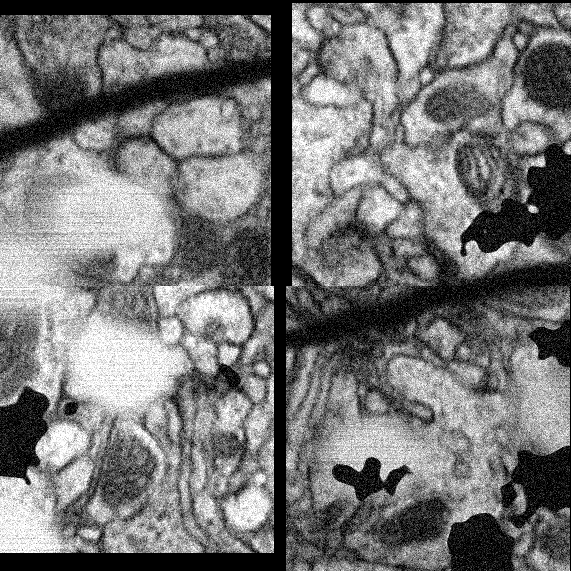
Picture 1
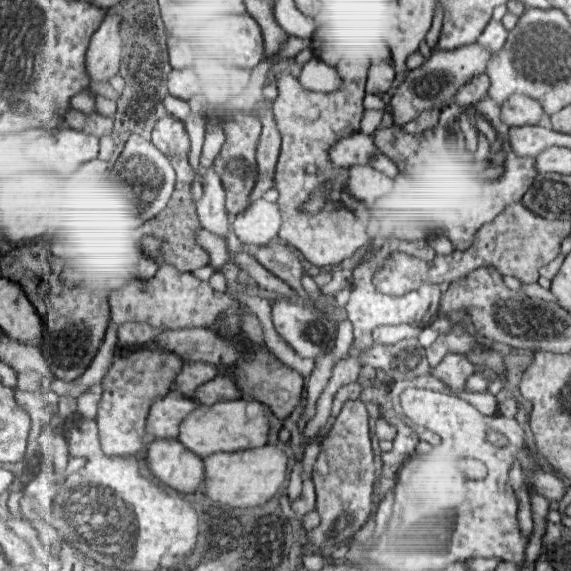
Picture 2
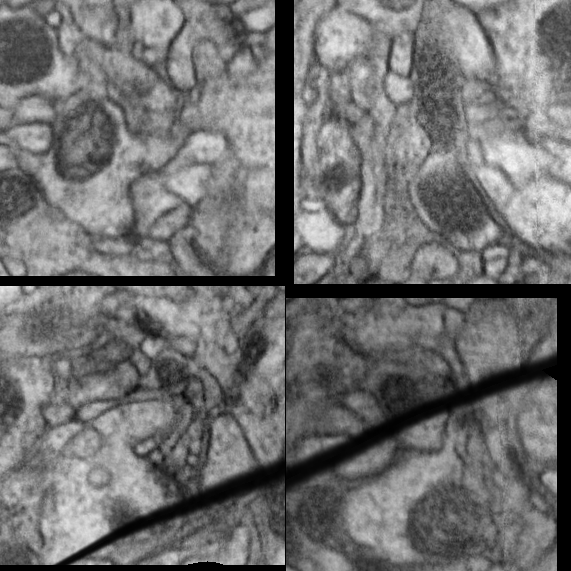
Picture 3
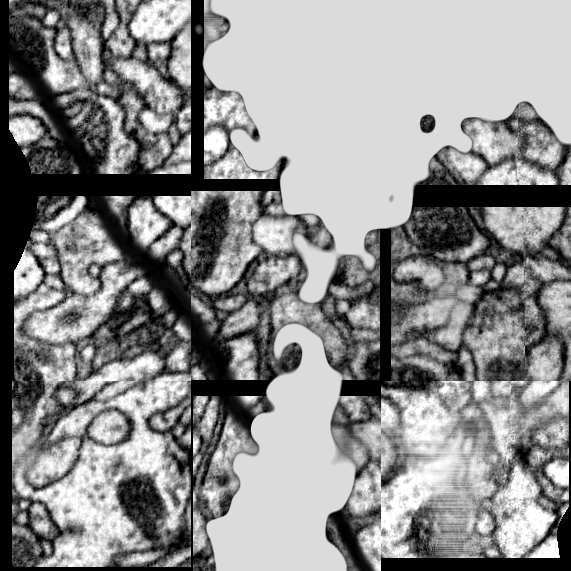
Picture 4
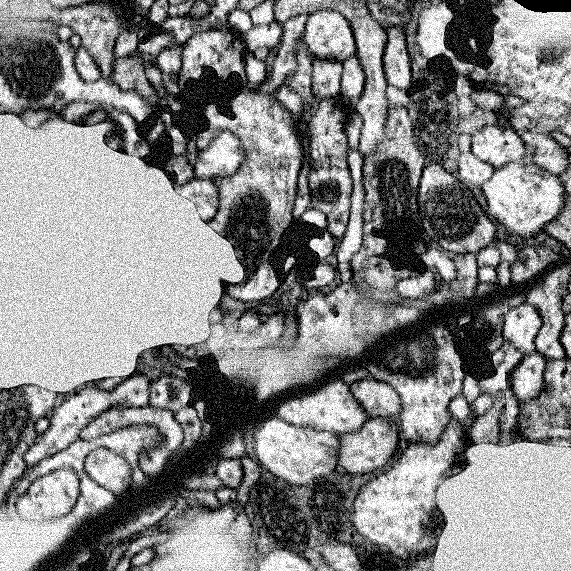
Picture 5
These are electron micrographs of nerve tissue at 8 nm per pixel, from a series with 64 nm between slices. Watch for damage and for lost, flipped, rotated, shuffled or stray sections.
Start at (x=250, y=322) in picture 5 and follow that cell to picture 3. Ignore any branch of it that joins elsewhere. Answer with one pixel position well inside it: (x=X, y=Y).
(x=184, y=253)

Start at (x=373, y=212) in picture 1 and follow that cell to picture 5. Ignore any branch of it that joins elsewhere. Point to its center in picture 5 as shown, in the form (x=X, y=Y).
(x=199, y=200)

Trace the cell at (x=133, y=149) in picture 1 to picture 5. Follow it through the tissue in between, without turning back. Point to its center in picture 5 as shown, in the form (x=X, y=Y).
(x=374, y=443)

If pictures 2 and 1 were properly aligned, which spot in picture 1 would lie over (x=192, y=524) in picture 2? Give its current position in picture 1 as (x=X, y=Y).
(x=171, y=234)

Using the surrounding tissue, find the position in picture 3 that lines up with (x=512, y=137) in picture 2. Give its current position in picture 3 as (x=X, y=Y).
(x=51, y=135)

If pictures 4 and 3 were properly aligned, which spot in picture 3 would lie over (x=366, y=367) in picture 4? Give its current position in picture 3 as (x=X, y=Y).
(x=376, y=388)

